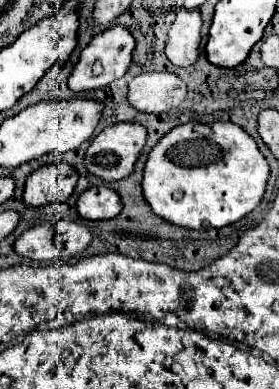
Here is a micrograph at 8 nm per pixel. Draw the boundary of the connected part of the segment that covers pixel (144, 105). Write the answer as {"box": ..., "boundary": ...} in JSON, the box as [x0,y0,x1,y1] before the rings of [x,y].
{"box":[129,72,187,114],"boundary":[[[147,72],[129,82],[129,104],[141,112],[161,114],[177,108],[187,96],[187,84],[173,72]]]}

